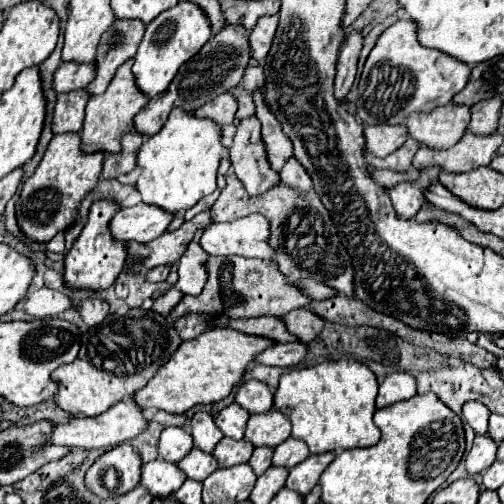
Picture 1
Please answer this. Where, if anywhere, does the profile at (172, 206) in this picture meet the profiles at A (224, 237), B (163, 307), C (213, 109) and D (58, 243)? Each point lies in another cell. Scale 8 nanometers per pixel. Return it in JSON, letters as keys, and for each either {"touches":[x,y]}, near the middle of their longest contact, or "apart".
{"A":"apart","B":"apart","C":{"touches":[206,118]},"D":"apart"}

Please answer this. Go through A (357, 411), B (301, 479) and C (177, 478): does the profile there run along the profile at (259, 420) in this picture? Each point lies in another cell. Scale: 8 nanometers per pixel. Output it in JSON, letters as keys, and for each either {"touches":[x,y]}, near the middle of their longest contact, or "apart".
{"A":{"touches":[285,416]},"B":"apart","C":"apart"}

